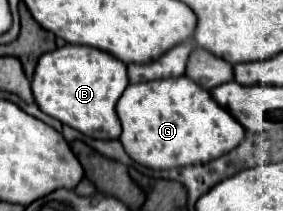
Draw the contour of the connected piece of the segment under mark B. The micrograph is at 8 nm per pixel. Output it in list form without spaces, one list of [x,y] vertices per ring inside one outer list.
[[[66,44],[54,52],[42,54],[32,78],[34,98],[44,114],[50,114],[62,124],[68,124],[78,132],[100,140],[114,140],[120,136],[116,102],[126,86],[128,74],[124,62],[108,52],[74,44]]]

